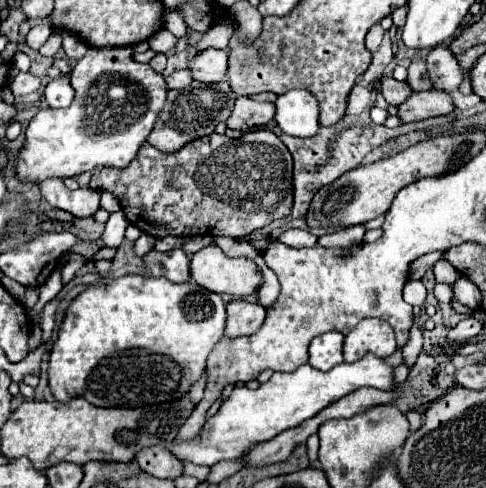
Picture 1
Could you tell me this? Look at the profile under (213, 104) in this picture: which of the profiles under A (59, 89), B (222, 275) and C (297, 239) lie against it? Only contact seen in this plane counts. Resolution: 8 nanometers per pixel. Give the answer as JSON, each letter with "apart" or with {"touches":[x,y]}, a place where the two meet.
{"A":"apart","B":"apart","C":"apart"}

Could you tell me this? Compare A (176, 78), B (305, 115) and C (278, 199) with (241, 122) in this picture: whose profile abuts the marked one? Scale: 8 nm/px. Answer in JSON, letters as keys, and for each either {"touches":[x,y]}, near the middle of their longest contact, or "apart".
{"A":"apart","B":{"touches":[275,112]},"C":{"touches":[256,127]}}

